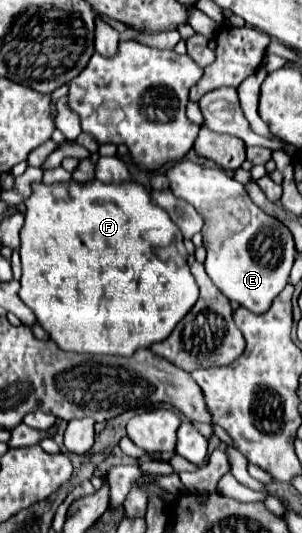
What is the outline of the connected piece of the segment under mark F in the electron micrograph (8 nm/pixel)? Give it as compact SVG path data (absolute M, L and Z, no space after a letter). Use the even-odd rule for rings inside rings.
M98 179L88 183L32 183L30 187L32 195L24 201L26 221L20 231L20 299L36 313L50 339L64 351L122 357L132 357L136 349L164 341L198 301L198 285L188 267L160 261L152 253L152 247L174 242L177 227L168 213L154 203L150 191L136 181L104 185Z

